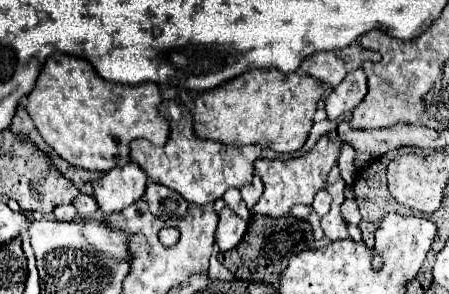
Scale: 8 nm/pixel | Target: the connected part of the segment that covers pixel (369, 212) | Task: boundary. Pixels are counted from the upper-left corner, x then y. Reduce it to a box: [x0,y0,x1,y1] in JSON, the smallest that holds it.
[353,150,410,248]

